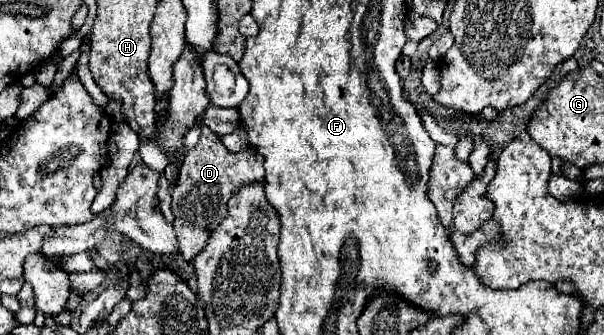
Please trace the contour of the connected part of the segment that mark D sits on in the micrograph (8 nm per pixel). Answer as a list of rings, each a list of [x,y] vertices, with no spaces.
[[[208,127],[202,129],[200,141],[192,151],[186,153],[184,163],[180,165],[176,187],[172,189],[174,231],[178,239],[178,253],[182,259],[190,261],[194,253],[202,251],[210,231],[218,227],[218,223],[222,223],[222,219],[226,217],[226,203],[234,187],[264,179],[262,163],[262,155],[258,155],[256,151],[248,149],[240,153],[230,153],[216,133],[212,133]]]

